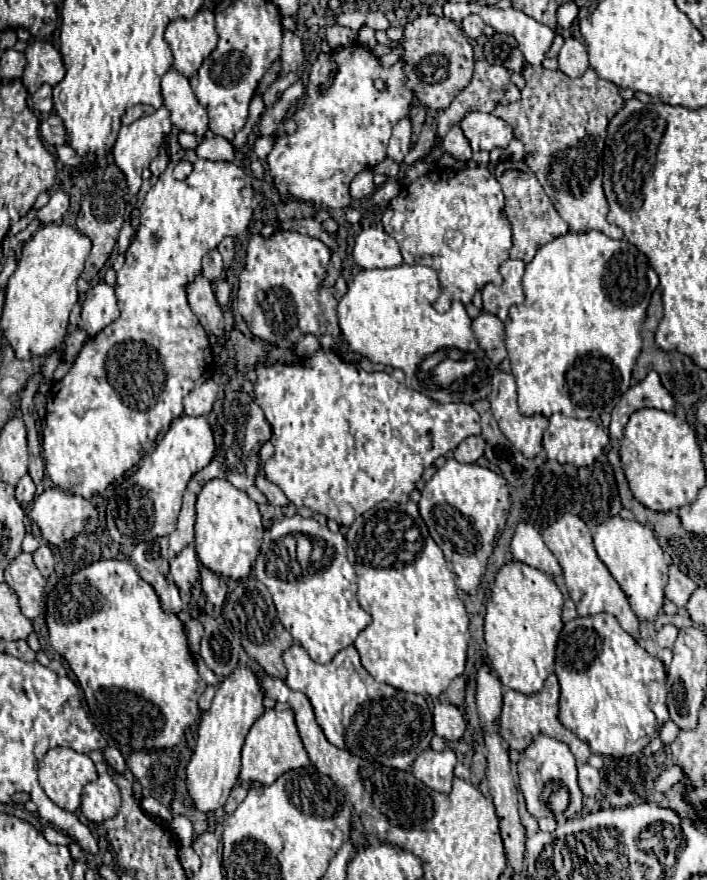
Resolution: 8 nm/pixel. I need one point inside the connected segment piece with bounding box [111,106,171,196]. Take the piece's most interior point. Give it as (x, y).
(137, 144)

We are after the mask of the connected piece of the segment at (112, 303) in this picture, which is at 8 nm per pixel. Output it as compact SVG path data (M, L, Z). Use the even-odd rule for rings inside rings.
M99 282L97 286L89 288L81 308L79 328L85 330L89 336L95 336L117 318L119 318L119 308L117 308L115 288L109 286L107 282Z

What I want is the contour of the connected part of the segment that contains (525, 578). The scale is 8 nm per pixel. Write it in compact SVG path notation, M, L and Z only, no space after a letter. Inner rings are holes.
M511 560L503 564L491 586L491 598L485 612L485 652L501 684L523 692L539 692L549 672L553 672L555 644L563 628L563 596L557 584L537 568Z

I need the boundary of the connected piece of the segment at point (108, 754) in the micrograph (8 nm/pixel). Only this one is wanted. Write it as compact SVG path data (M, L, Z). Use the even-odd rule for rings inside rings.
M107 746L103 750L103 756L105 756L105 762L117 772L117 774L123 774L125 772L125 758L121 756L121 752L115 748L115 746Z

